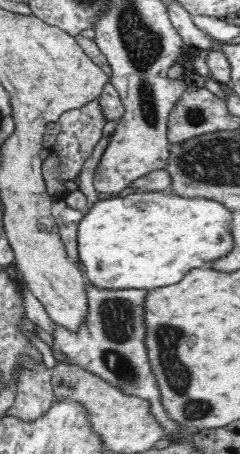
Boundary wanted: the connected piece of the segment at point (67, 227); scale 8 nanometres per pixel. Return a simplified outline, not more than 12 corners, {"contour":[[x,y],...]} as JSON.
{"contour":[[55,199],[52,215],[60,239],[81,270],[77,229],[84,214]]}

